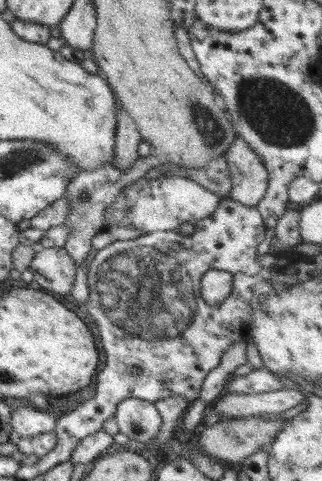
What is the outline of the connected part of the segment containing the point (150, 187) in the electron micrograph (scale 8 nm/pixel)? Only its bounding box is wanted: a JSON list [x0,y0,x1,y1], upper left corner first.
[120,175,219,233]

